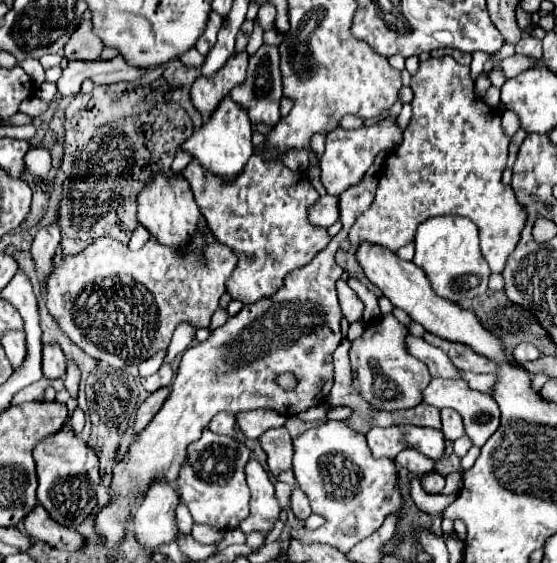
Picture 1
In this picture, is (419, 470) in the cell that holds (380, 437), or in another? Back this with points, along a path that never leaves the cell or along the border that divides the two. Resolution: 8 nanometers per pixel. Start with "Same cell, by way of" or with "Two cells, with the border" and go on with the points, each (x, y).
Two cells, with the border (395, 460), (402, 450), (410, 447), (436, 461)

